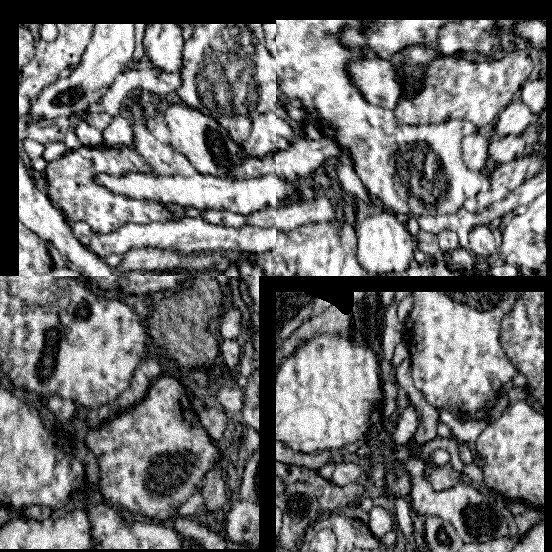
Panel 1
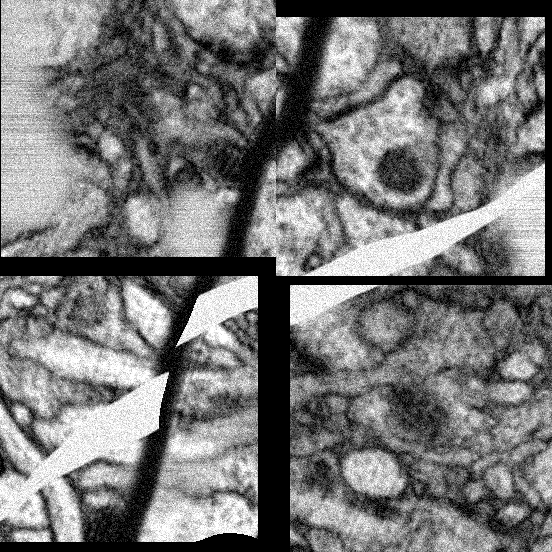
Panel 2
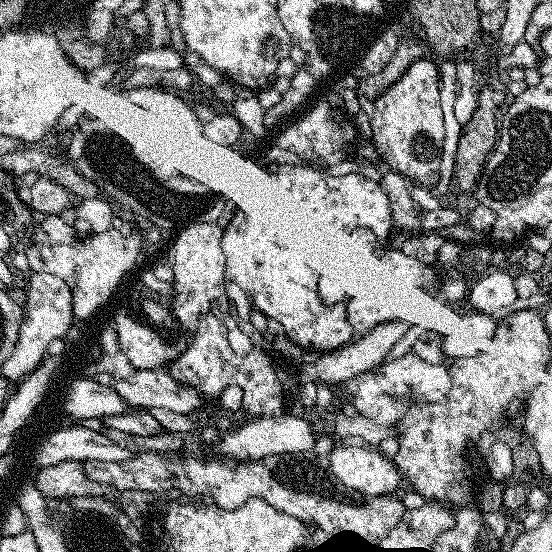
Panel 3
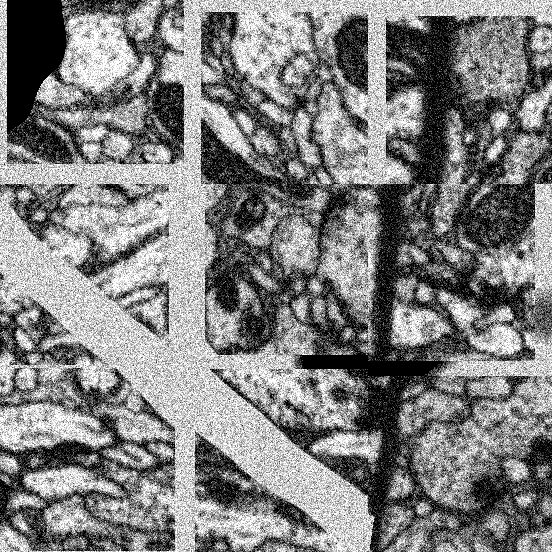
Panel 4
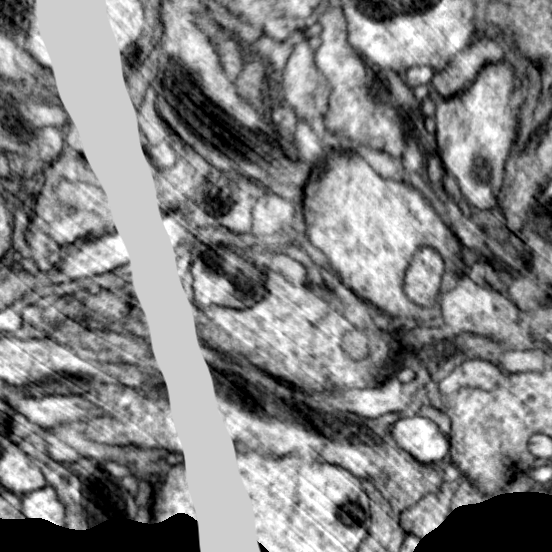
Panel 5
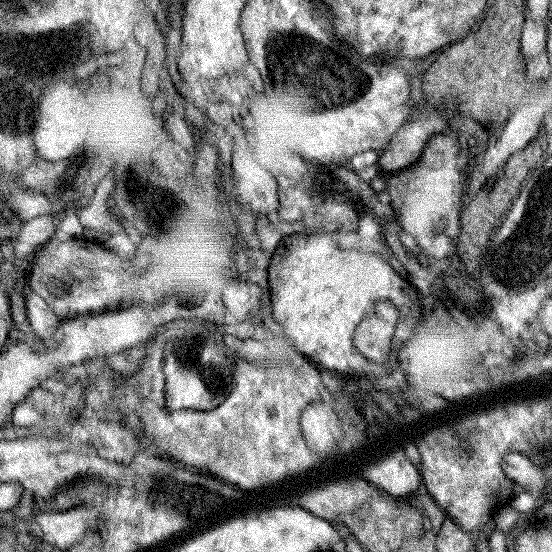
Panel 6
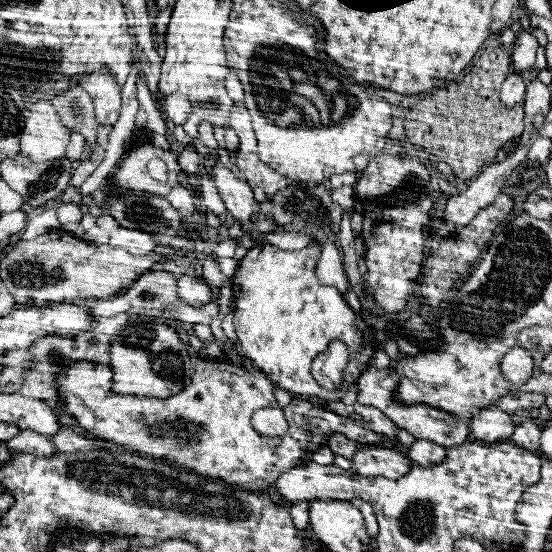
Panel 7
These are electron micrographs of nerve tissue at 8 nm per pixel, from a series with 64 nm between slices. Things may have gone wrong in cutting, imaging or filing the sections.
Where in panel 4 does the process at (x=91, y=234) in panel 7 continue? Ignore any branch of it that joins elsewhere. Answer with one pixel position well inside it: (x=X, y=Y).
(x=134, y=189)

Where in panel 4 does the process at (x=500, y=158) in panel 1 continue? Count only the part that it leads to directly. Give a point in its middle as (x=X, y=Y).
(x=490, y=387)

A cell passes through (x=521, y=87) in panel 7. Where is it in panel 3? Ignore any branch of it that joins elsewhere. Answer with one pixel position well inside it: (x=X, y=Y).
(x=488, y=0)

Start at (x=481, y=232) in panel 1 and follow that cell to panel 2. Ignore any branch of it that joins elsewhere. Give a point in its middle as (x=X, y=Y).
(x=499, y=477)

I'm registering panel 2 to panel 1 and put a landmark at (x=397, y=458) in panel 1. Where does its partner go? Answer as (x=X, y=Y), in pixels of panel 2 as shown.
(x=140, y=87)

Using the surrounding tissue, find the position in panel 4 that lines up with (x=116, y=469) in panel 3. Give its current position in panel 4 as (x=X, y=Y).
(x=120, y=507)

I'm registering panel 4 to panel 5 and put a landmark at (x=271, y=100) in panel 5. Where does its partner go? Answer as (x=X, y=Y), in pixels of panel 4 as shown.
(x=283, y=155)

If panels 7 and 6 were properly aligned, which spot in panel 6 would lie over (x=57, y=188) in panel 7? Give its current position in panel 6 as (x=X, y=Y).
(x=76, y=189)

